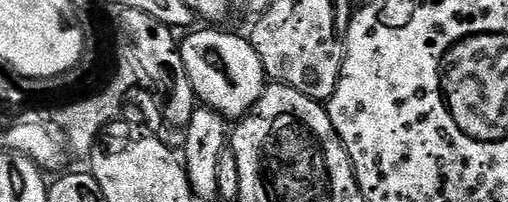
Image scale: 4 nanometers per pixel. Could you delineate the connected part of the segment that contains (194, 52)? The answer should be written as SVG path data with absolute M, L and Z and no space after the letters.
M224 29L193 30L180 43L182 61L190 77L197 100L203 106L223 115L225 120L239 121L260 100L266 86L264 66L251 42Z

